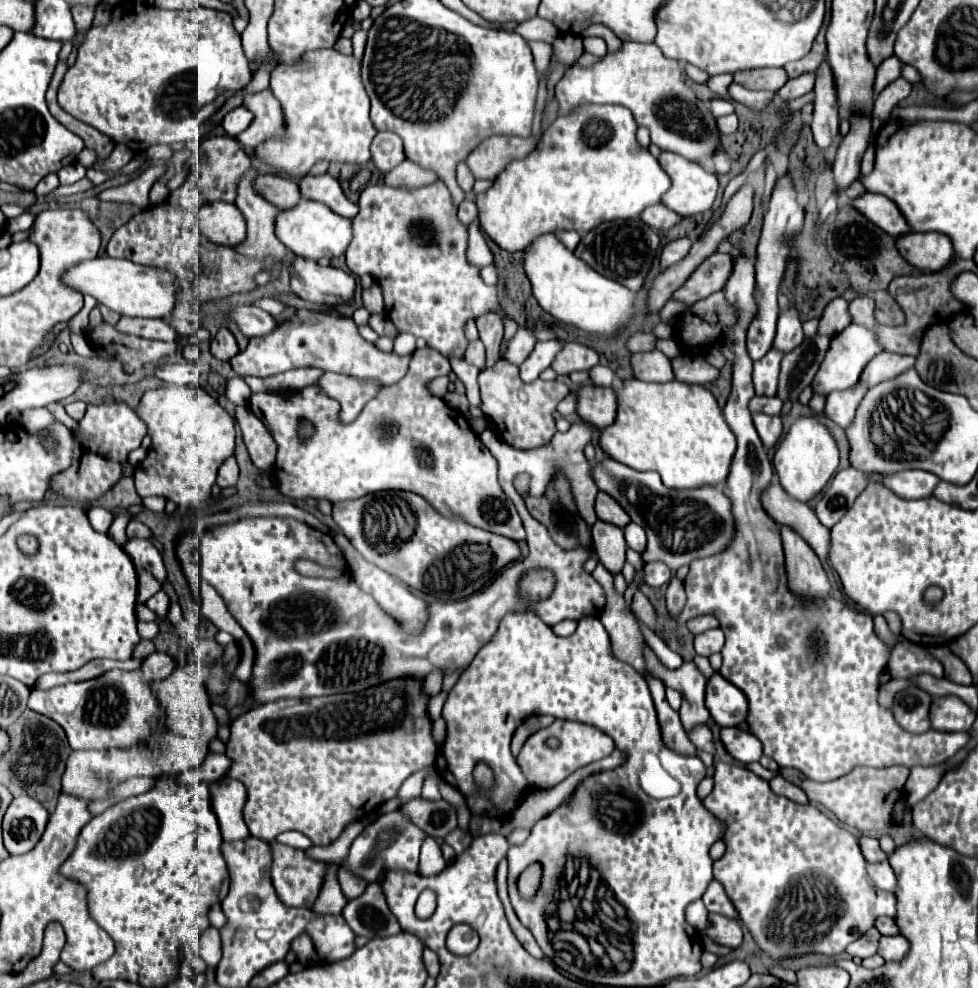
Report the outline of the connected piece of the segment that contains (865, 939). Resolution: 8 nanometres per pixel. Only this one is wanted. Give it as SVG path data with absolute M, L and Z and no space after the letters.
M871 928L871 932L865 932L865 936L857 938L853 944L849 944L849 948L845 950L849 956L859 956L859 958L869 958L877 952L877 946L879 946L879 938L881 934Z

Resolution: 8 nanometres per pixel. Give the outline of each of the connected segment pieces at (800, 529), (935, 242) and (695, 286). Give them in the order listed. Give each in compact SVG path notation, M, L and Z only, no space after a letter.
M773 478L771 488L761 496L761 504L765 504L765 512L769 512L779 526L793 528L801 538L805 538L821 560L829 556L829 528L817 520L815 512L807 504L791 498L777 478Z
M907 232L897 238L897 250L901 250L901 256L905 256L909 264L929 272L945 268L955 258L949 238L939 232Z
M731 254L709 256L707 260L701 262L697 272L693 272L693 276L689 276L689 280L677 292L673 292L673 300L679 300L683 304L693 304L693 302L725 288L731 268L733 268Z

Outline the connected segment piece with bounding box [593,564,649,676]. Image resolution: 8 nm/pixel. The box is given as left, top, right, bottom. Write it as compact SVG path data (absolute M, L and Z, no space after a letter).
M601 564L595 568L593 578L603 586L607 594L607 606L601 614L601 622L607 630L611 630L611 650L617 660L633 666L645 676L649 672L645 668L645 658L641 656L641 648L645 648L645 638L639 628L637 616L633 616L631 604L613 588L613 574L609 574Z

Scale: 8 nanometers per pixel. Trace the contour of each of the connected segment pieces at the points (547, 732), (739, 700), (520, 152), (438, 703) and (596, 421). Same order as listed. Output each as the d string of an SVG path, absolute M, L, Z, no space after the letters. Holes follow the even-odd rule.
M555 720L551 726L541 728L533 736L529 736L529 740L525 742L525 746L521 748L521 752L517 756L517 764L519 764L521 772L527 776L529 786L551 788L551 786L557 786L559 782L563 782L577 768L587 766L595 760L601 760L601 758L609 756L613 750L615 750L613 738L607 736L605 732L601 732L599 728L589 728L589 724L581 724L581 722ZM549 736L559 738L561 746L557 750L551 750L549 746L545 746L545 740Z
M717 672L709 678L705 690L705 706L719 726L737 726L747 716L745 694Z
M491 136L483 140L467 158L471 172L475 178L493 180L509 162L517 158L525 158L537 146L537 138L517 138L517 136Z
M439 692L437 696L433 696L433 698L427 702L425 710L427 710L427 716L429 716L431 720L437 720L437 718L441 716L441 708L443 708L443 702L445 702L445 698L447 698L447 694Z
M593 384L579 386L575 392L577 416L595 428L605 428L613 424L617 414L617 400L613 388L601 388Z

